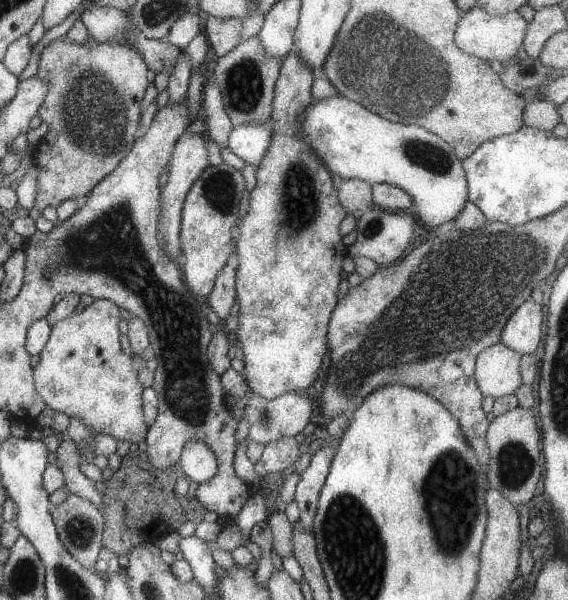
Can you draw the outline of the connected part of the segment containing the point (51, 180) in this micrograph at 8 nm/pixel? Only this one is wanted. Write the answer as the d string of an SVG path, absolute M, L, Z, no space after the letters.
M64 36L52 40L46 45L40 55L37 65L37 71L35 75L46 83L47 93L44 100L40 103L37 110L37 116L46 122L48 126L47 134L41 139L41 141L46 143L46 146L40 146L40 150L36 152L34 160L36 160L36 168L39 168L38 176L36 179L36 192L35 199L33 202L33 208L36 208L40 212L46 208L46 206L57 207L63 200L66 199L76 199L82 200L87 196L87 194L92 190L92 187L107 174L110 174L112 170L116 168L116 165L126 156L126 153L130 150L132 143L135 141L134 130L139 123L140 118L140 100L144 96L144 90L148 86L148 69L144 59L139 55L139 52L132 47L129 47L126 43L119 43L118 41L104 41L96 42L90 39L84 41L83 43L71 42L64 40Z

